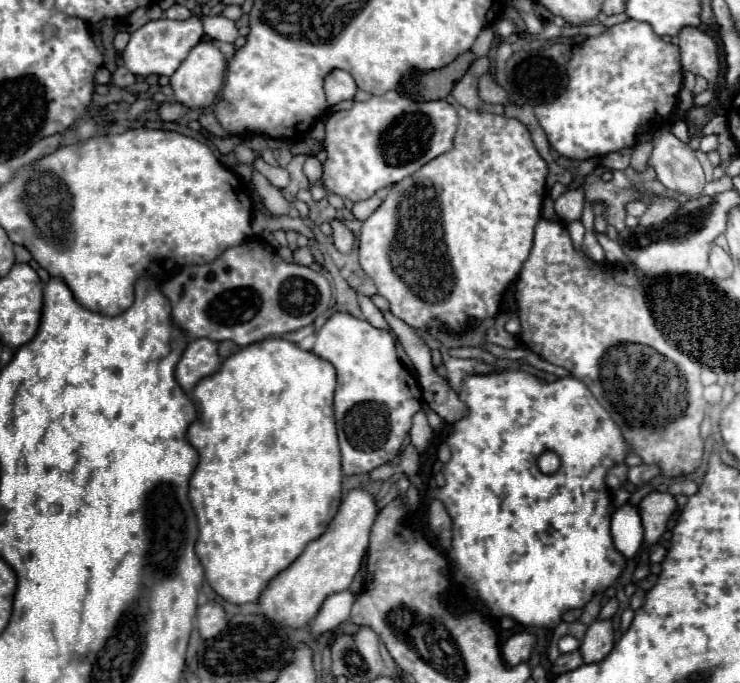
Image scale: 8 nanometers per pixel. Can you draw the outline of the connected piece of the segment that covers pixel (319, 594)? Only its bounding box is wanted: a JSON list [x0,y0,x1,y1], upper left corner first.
[259,489,379,627]

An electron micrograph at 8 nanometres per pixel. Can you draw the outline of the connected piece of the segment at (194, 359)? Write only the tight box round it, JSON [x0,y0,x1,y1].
[175,339,221,395]

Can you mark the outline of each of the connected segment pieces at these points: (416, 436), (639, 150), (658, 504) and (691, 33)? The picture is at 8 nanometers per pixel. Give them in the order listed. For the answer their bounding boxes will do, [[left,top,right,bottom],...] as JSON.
[[409,409,433,453],[631,143,651,171],[639,491,677,545],[679,27,719,91]]

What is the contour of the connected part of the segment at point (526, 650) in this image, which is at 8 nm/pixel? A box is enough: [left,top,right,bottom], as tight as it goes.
[501,631,535,665]

